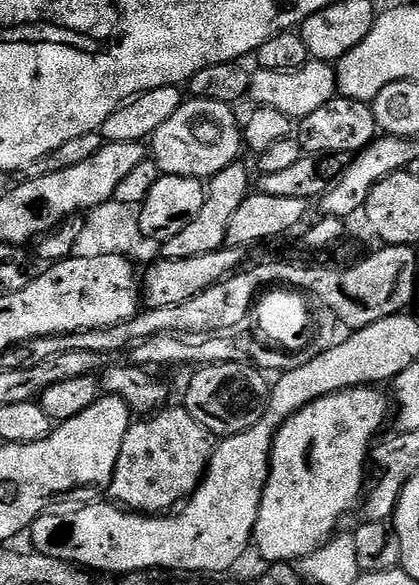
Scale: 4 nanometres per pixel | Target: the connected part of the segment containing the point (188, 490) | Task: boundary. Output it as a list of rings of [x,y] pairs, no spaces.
[[[166,406],[148,418],[130,423],[107,492],[126,510],[142,514],[168,513],[193,495],[209,467],[214,447],[215,437],[199,426],[183,406]]]

